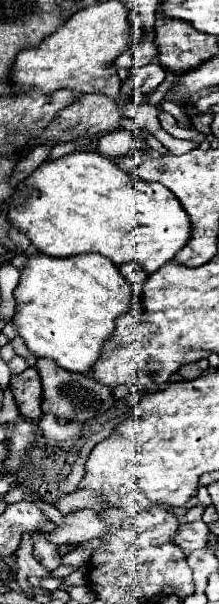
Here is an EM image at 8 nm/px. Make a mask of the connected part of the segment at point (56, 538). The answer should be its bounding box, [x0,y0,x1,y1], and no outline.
[48,510,106,544]

